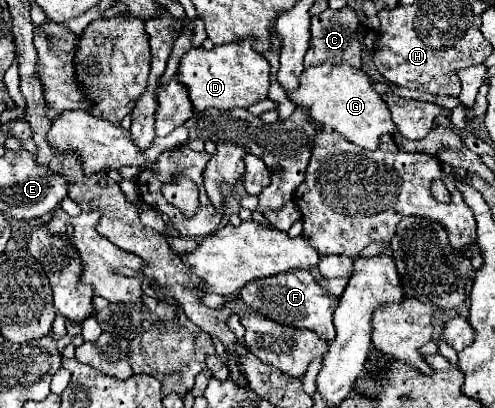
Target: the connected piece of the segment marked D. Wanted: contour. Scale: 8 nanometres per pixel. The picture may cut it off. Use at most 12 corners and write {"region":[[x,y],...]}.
{"region":[[252,40],[190,48],[178,82],[192,108],[250,108],[270,88]]}

